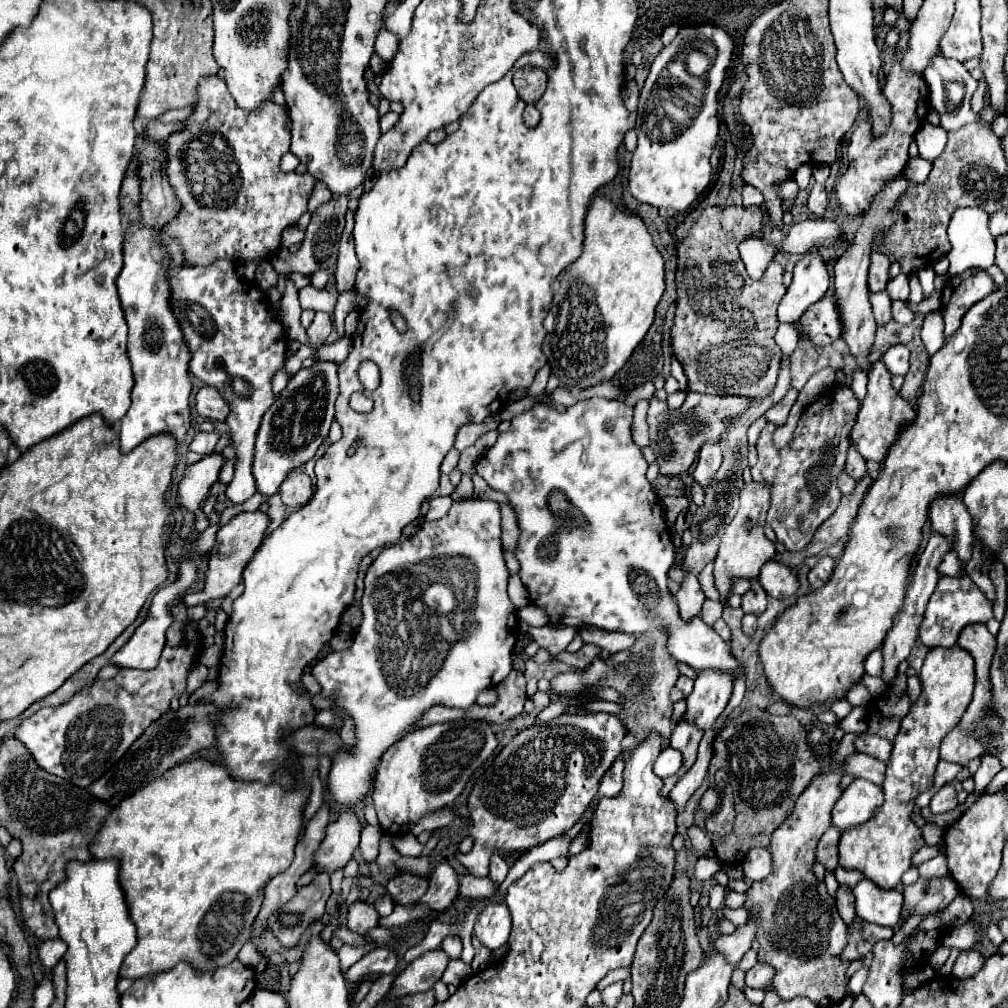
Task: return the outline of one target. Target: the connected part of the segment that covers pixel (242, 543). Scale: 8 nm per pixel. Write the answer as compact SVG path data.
M255 510L255 512L241 512L235 518L231 518L223 528L219 528L217 532L217 544L209 556L209 568L205 574L205 588L199 594L187 594L183 598L183 602L187 606L197 606L197 604L209 604L213 600L225 598L239 582L241 582L241 574L245 570L245 566L249 564L249 560L253 558L255 550L259 548L261 540L265 538L265 530L269 528L269 514Z

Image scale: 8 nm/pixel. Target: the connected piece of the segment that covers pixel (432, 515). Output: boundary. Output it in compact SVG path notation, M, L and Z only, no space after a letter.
M433 498L431 500L431 510L429 510L429 514L425 516L427 520L439 520L441 516L445 516L447 514L447 510L451 508L451 498Z

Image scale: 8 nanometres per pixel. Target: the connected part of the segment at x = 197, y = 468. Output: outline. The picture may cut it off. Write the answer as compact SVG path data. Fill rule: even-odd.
M207 454L201 462L187 466L185 476L179 484L179 504L185 512L195 512L201 502L205 500L209 488L219 480L219 470L223 466L223 456L221 454Z

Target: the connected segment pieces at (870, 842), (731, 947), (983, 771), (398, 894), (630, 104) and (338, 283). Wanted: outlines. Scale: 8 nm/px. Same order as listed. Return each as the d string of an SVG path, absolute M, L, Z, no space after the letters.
M961 646L931 648L923 662L919 680L923 686L921 696L911 704L909 714L901 720L901 730L893 742L893 752L887 762L883 782L885 802L879 808L879 814L863 826L843 830L839 840L839 864L861 870L865 878L873 880L881 888L895 888L901 882L903 872L911 868L911 856L925 844L921 828L911 820L911 812L915 808L915 798L933 784L941 740L959 724L973 698L973 658L967 650L961 650Z
M749 918L747 924L739 926L733 934L729 934L729 936L719 936L719 938L715 940L713 948L715 948L717 952L721 952L721 954L727 958L727 962L737 964L737 962L745 956L745 952L751 948L751 942L753 942L755 932L757 932L757 926L755 926L755 924L757 924L757 922L753 922L753 918Z
M985 754L985 756L981 758L981 766L979 766L977 774L973 776L973 780L975 780L975 790L973 790L973 794L975 794L975 796L981 796L983 790L985 790L985 786L991 782L991 778L993 778L999 770L1001 770L1001 762L999 762L995 756Z
M401 874L401 876L395 876L389 880L387 892L391 894L395 904L415 904L425 894L427 886L429 886L427 878Z
M627 80L625 82L625 88L623 88L623 102L625 102L625 106L627 106L629 112L635 112L637 110L637 100L639 100L637 82L635 80Z
M347 211L345 230L339 244L339 260L335 266L335 288L337 292L355 292L355 274L359 270L359 260L355 254L352 231L355 225L355 212Z

